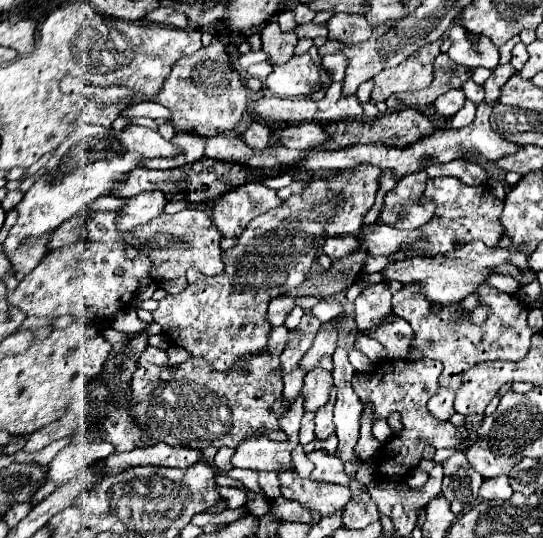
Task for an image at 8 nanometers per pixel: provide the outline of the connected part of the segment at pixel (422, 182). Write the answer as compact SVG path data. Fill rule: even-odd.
M414 173L396 183L396 187L386 195L384 209L380 213L382 223L390 223L398 229L414 231L428 223L434 215L434 203L420 203L420 195L426 187L426 173Z

